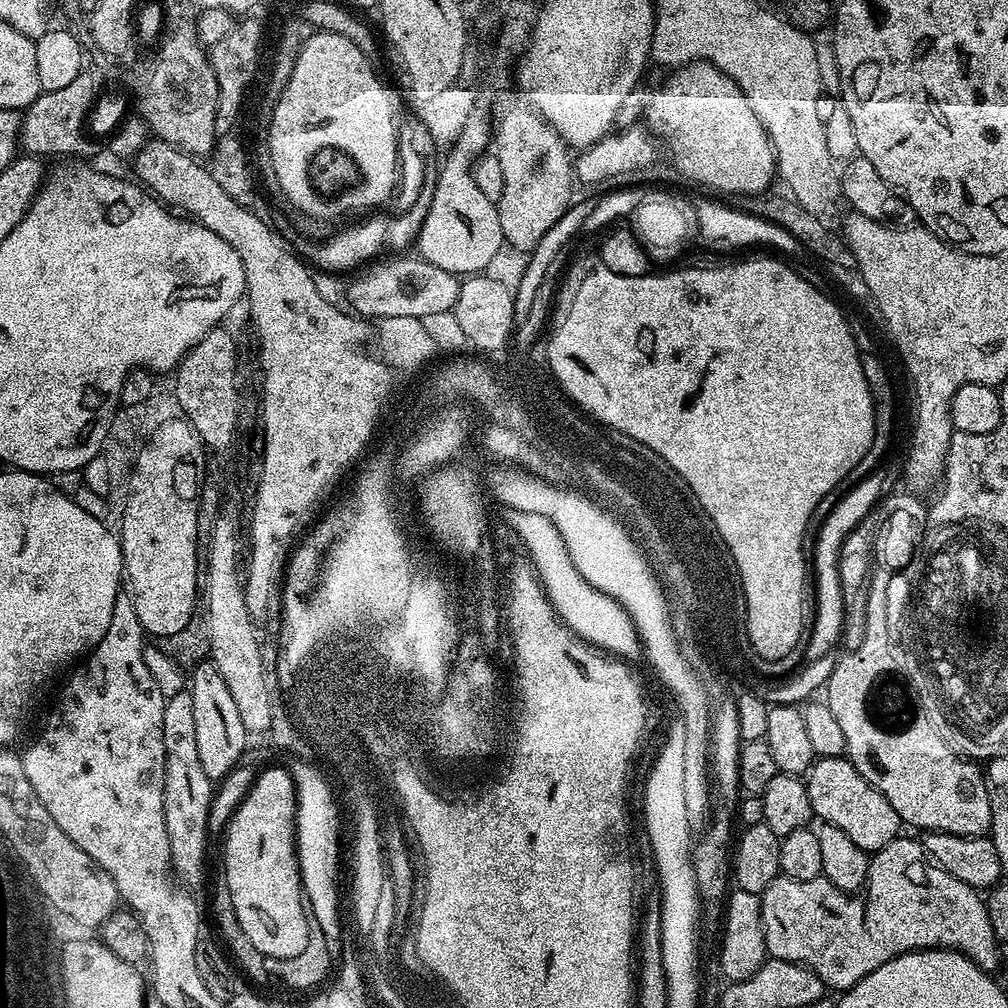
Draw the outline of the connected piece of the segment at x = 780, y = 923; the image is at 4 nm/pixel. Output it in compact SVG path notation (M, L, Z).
M901 834L896 839L890 841L885 848L879 848L878 851L871 853L868 862L868 877L864 882L862 894L849 894L840 888L834 887L830 881L825 880L823 875L813 880L795 880L786 875L778 875L770 882L770 886L766 886L764 892L759 893L760 913L762 914L762 930L764 931L764 947L767 955L774 960L785 960L786 962L794 962L801 964L802 967L808 968L814 974L818 974L818 978L822 978L825 989L847 990L853 988L858 982L862 982L862 978L866 978L866 974L870 974L874 970L878 970L878 966L882 966L886 962L890 962L894 958L898 958L907 952L915 952L917 950L935 950L937 948L949 948L952 952L960 952L963 956L969 956L972 961L989 974L995 973L996 967L1000 964L1000 948L1001 941L996 939L994 930L988 921L988 906L985 897L981 895L977 889L972 888L966 882L958 882L958 878L954 878L954 874L946 874L946 870L942 870L938 865L932 863L928 859L927 852L924 851L923 843L919 839L911 840L907 834Z

